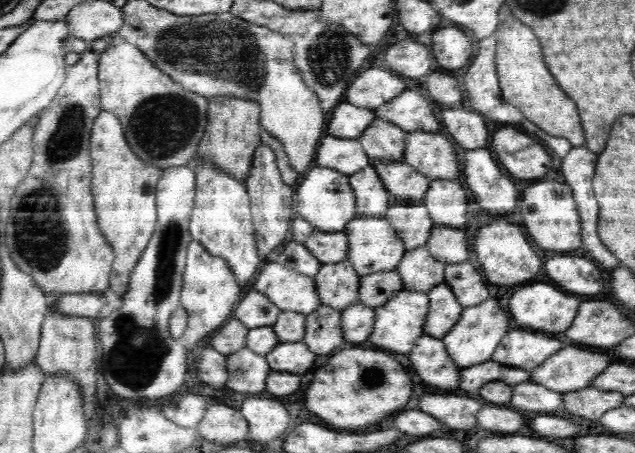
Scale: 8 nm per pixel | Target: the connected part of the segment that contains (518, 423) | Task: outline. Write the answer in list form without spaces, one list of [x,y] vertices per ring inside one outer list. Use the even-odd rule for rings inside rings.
[[[484,406],[478,412],[478,428],[498,430],[498,432],[516,432],[524,426],[531,426],[531,420],[526,420],[518,412],[504,406]]]

